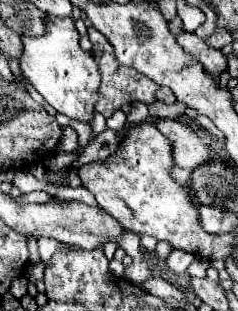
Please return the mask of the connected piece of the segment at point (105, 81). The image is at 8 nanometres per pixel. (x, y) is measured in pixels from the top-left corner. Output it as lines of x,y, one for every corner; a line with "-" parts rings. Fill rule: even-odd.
89,27
87,29
87,35
89,35
89,39
91,39
91,43
93,43
93,57
95,57
95,61
97,61
97,65
99,65
99,73
101,73
101,85
99,85
99,89
97,89
97,95
99,95
99,99
97,99
97,103
95,103
95,111
99,111
103,117
111,117
113,115
113,111
117,109
117,107
121,107
123,103
133,103
133,101
143,101
143,103
153,103
155,101
155,91
157,91
157,83
153,83
153,81
141,81
141,73
139,71
135,71
133,67
121,67
119,63
117,63
117,57
113,55
113,47
111,47
111,43
105,39
105,35
101,35
95,27

